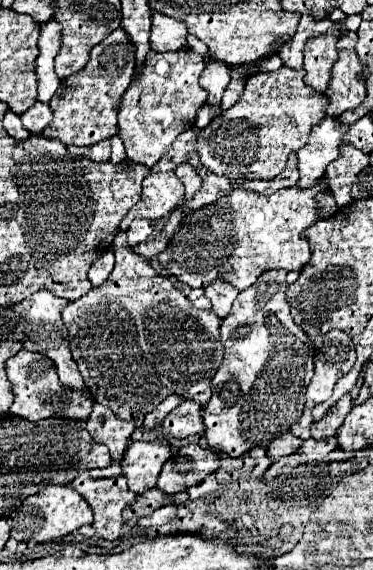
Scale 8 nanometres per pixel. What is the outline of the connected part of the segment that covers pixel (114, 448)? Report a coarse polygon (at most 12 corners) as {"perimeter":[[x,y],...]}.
{"perimeter":[[95,402],[87,430],[107,444],[111,466],[95,468],[91,478],[121,474],[121,458],[135,422],[115,418]]}

